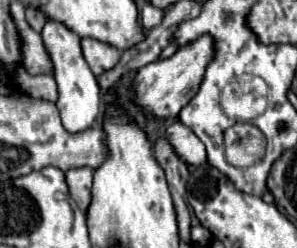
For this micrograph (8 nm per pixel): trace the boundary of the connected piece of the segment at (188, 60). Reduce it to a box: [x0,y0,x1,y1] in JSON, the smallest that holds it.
[136,35,214,117]

